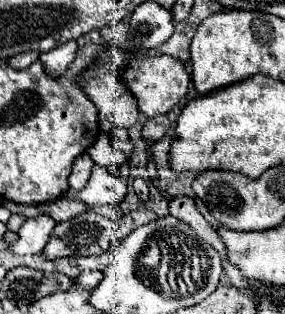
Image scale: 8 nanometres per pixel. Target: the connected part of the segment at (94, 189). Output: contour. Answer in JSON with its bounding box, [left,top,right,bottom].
[63,163,127,207]

